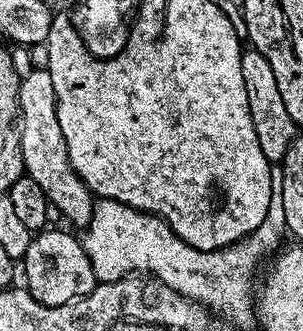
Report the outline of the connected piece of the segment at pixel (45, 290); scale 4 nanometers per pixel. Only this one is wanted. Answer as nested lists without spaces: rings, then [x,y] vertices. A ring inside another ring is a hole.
[[[43,230],[33,237],[24,257],[26,264],[25,287],[41,304],[60,306],[80,296],[86,296],[99,283],[92,270],[92,262],[82,249],[81,239],[70,232]]]

